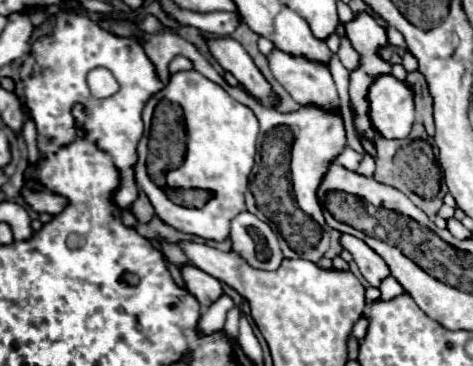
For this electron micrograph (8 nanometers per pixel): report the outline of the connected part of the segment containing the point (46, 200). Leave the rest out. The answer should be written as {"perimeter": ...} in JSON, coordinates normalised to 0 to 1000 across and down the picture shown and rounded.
{"perimeter":[[[49,514],[44,530],[49,530],[53,546],[66,557],[66,568],[78,574],[78,579],[125,585],[125,579],[133,579],[133,568],[142,568],[142,541],[133,541],[133,536],[125,536],[125,530],[74,525],[74,519],[61,519],[61,514]]]}

